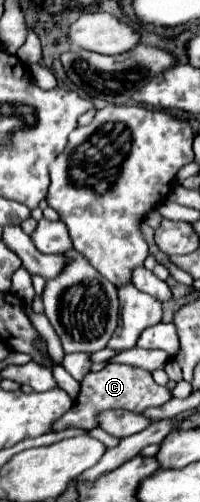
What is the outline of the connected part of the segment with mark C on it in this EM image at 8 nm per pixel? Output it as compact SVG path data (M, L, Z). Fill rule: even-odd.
M108 364L102 370L88 372L84 376L84 380L80 382L78 402L74 402L74 406L52 424L52 430L64 430L64 428L74 428L74 426L92 430L92 428L98 428L100 412L116 410L116 408L130 410L130 412L134 412L134 410L144 412L146 408L156 408L169 400L164 386L160 386L152 380L152 372L136 368L136 366L128 366L128 364Z

